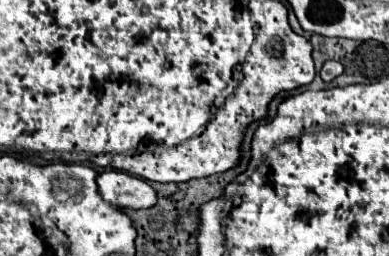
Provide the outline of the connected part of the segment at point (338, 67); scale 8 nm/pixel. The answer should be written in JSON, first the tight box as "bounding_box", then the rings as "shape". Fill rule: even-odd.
{"bounding_box":[321,61,343,81],"shape":[[[325,61],[323,69],[321,69],[321,77],[323,81],[333,81],[337,75],[343,73],[343,65],[339,61]]]}

